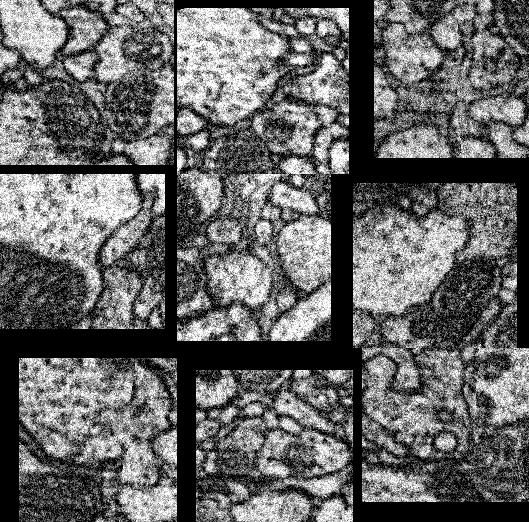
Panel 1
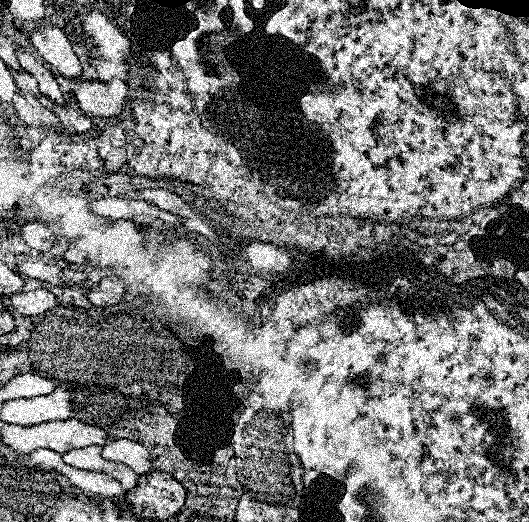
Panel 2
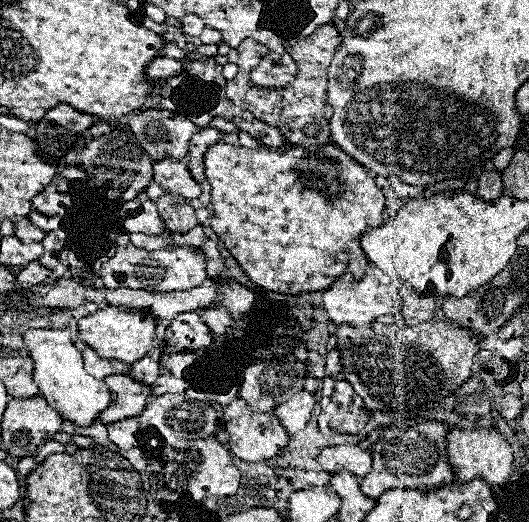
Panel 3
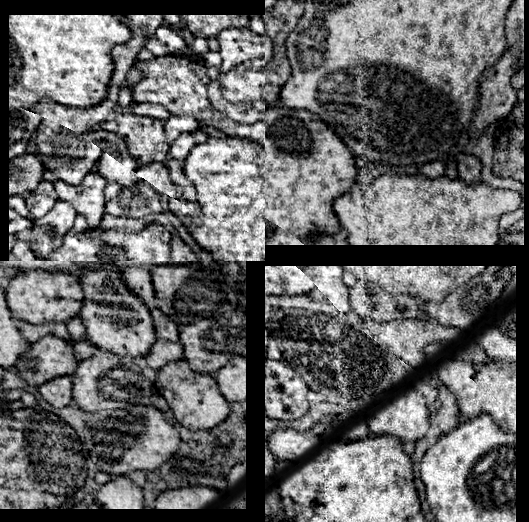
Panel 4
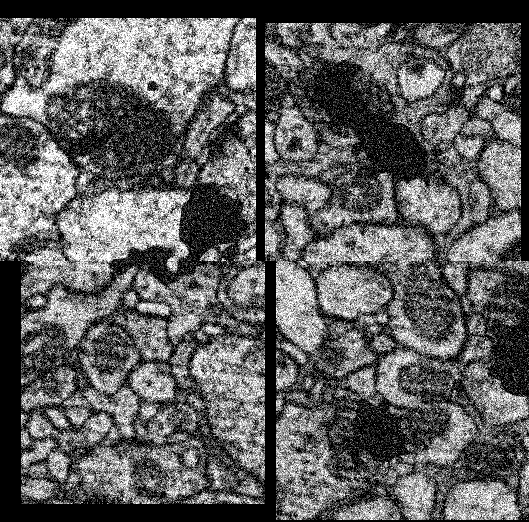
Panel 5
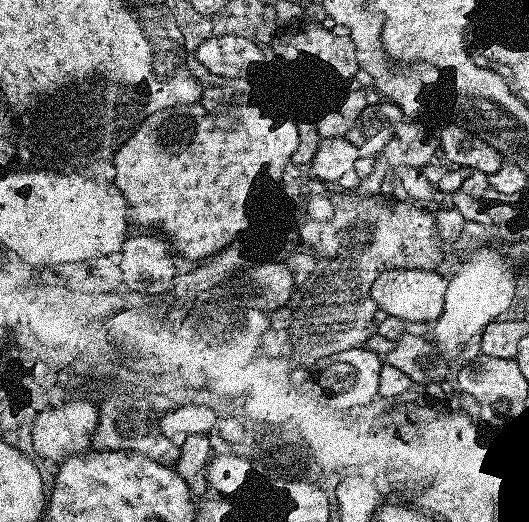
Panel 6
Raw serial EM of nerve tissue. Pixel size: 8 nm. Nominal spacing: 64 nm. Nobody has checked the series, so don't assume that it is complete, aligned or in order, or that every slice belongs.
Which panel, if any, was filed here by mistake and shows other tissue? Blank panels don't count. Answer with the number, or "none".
2

